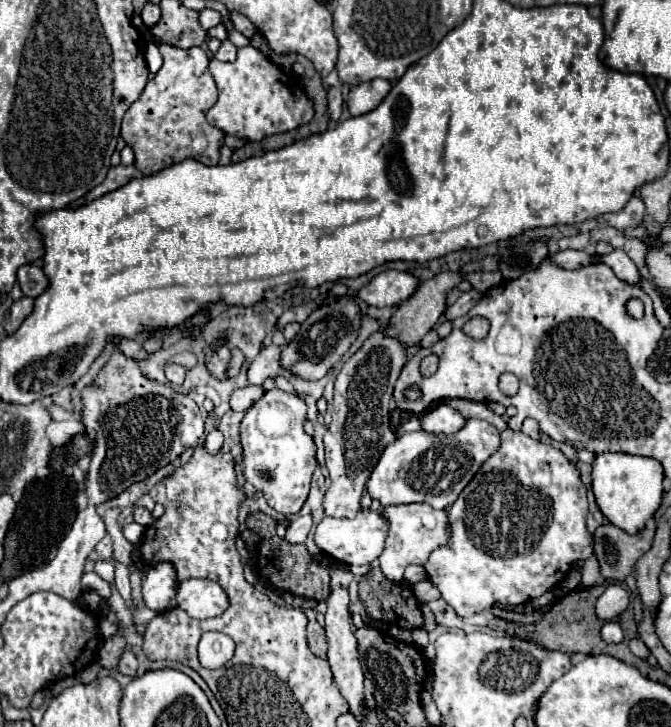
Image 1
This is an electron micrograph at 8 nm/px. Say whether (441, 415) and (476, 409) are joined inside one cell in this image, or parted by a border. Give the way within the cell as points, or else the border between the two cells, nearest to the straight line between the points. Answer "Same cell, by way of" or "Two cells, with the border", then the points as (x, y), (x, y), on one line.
Two cells, with the border (443, 402), (447, 403), (449, 406), (452, 406), (453, 408), (455, 408), (455, 410), (458, 410), (467, 419)

